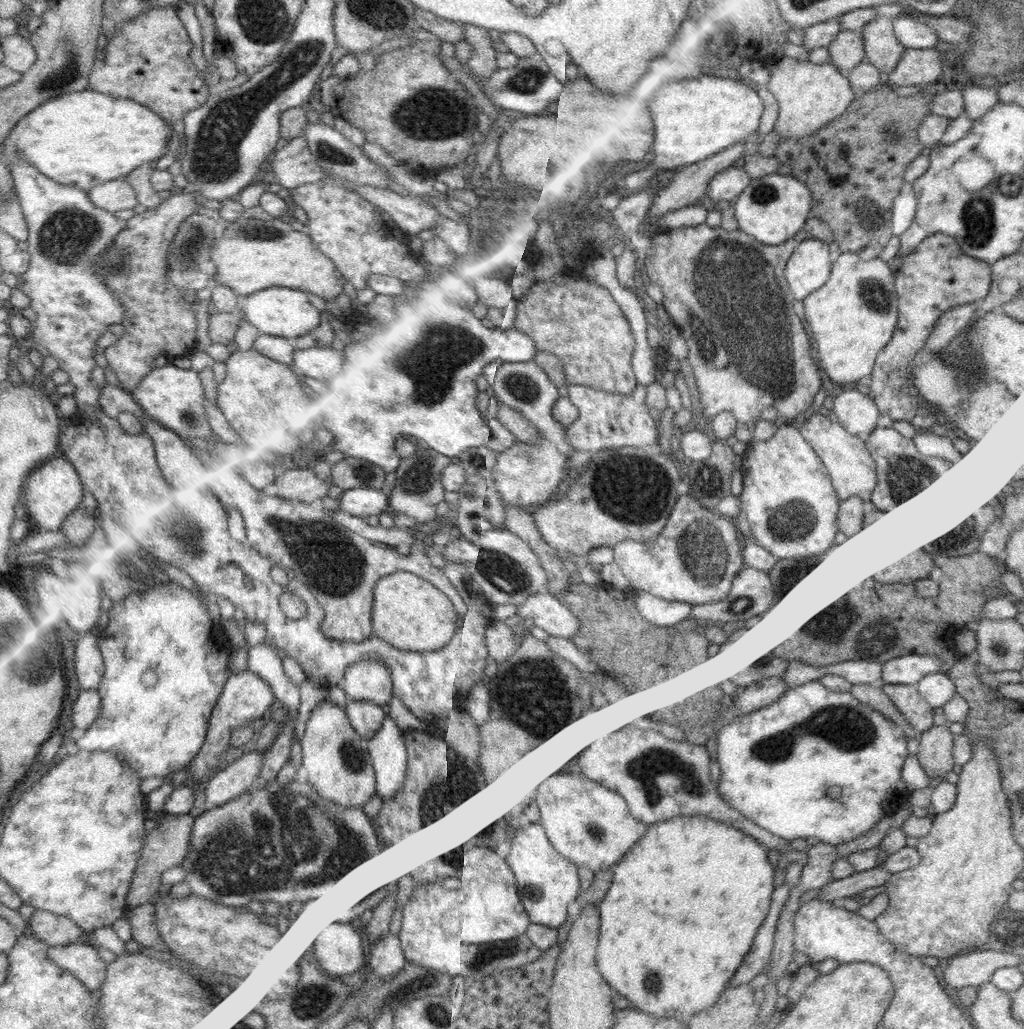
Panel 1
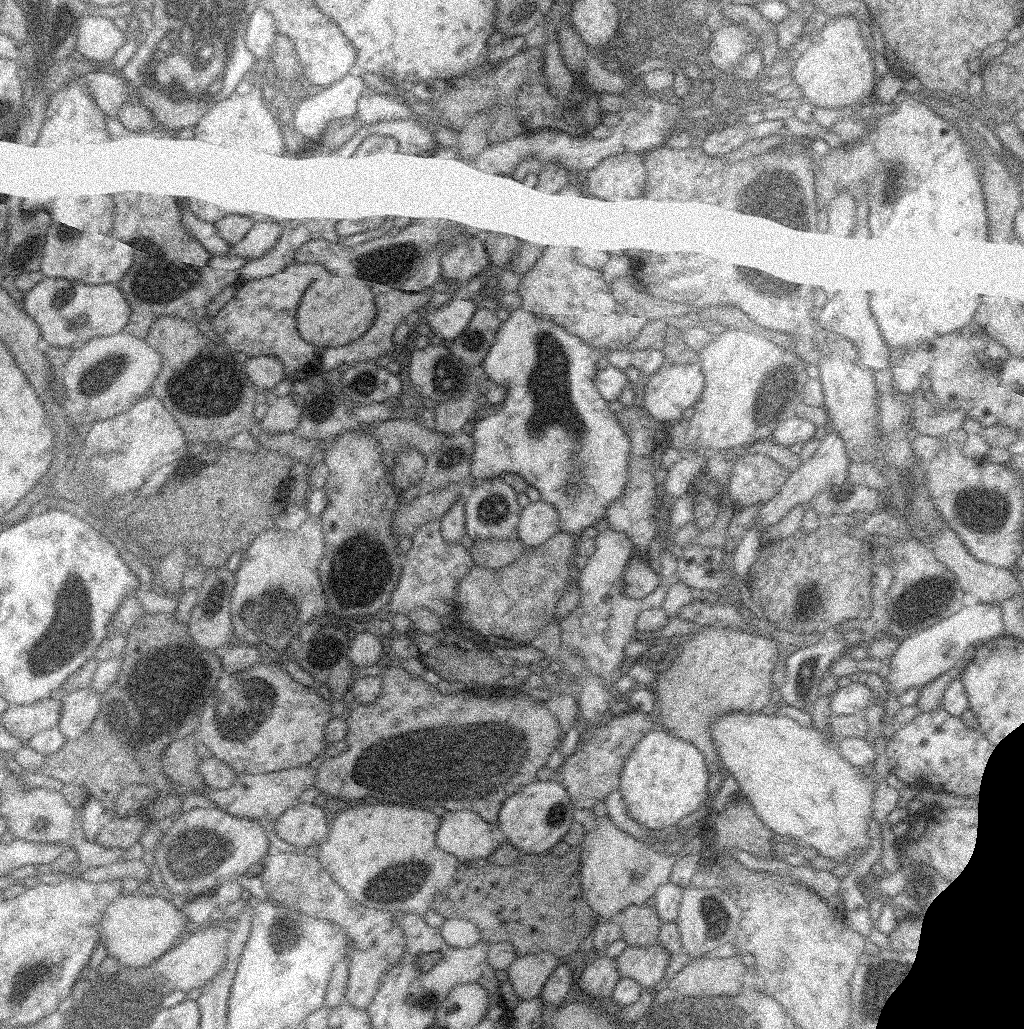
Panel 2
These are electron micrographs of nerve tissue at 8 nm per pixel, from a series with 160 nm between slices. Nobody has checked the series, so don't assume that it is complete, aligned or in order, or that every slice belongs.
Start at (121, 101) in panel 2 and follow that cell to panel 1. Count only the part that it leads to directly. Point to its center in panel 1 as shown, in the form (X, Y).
(387, 958)

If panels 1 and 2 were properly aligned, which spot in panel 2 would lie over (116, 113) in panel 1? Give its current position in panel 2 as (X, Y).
(933, 335)

